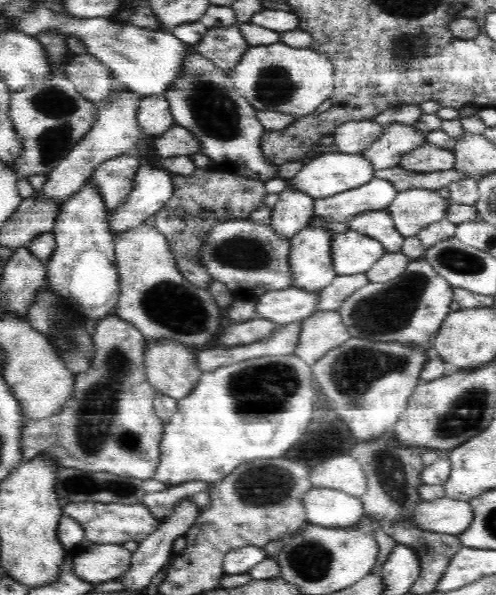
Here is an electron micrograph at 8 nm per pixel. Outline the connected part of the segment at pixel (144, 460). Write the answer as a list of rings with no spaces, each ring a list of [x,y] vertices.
[[[109,314],[97,322],[92,340],[93,356],[85,372],[74,376],[73,393],[62,406],[61,412],[55,416],[22,418],[19,438],[22,457],[31,459],[39,454],[54,454],[61,469],[110,472],[142,481],[153,479],[161,464],[160,440],[163,438],[165,424],[153,407],[157,391],[146,376],[142,333],[133,324],[126,323],[115,314]]]

